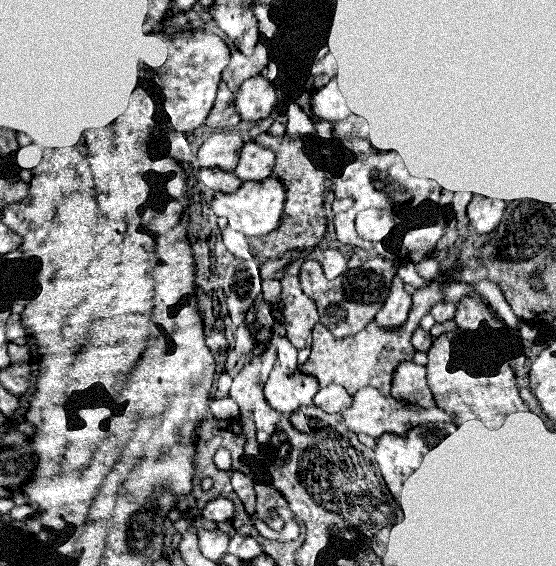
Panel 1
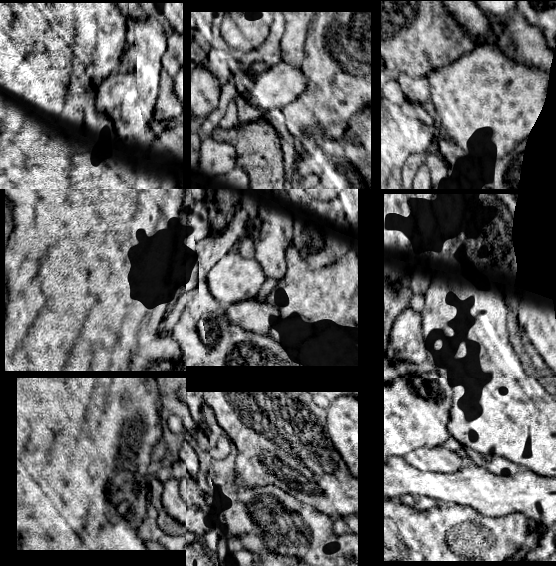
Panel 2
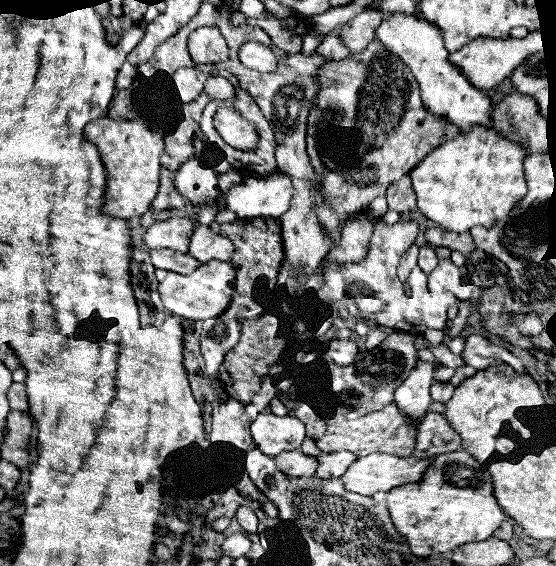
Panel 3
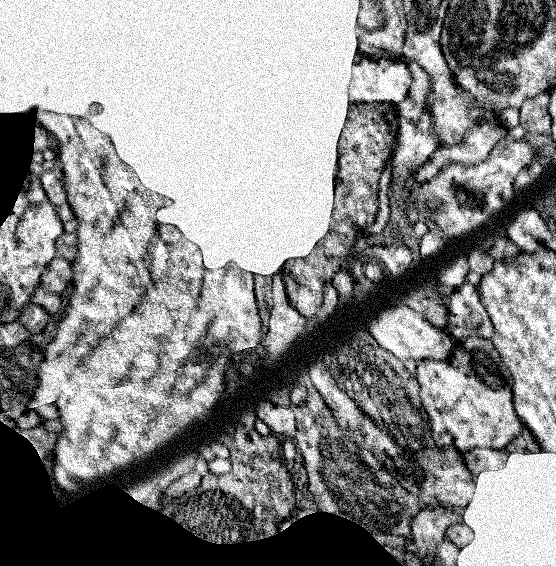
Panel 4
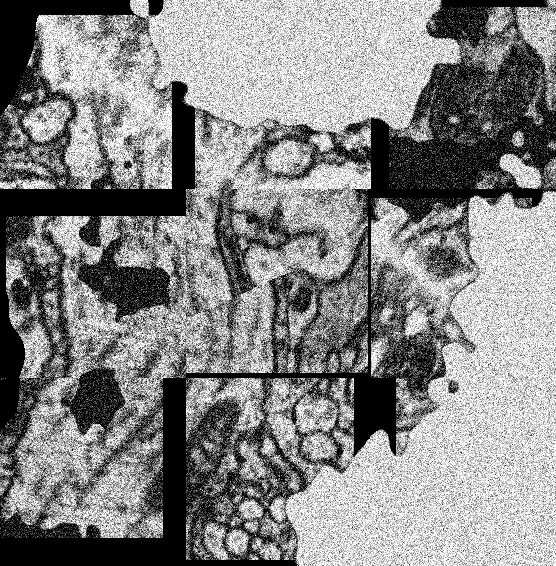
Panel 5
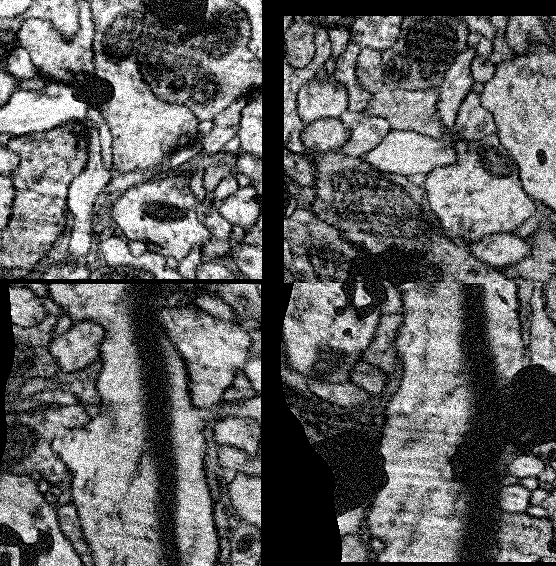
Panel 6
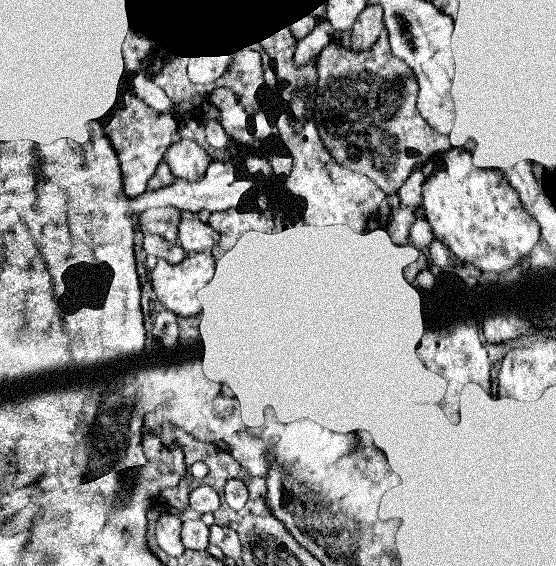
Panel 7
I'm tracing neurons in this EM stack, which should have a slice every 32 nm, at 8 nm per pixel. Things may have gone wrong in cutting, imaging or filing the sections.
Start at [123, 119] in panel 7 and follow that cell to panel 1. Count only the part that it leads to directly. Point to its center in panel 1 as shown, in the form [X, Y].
[190, 64]

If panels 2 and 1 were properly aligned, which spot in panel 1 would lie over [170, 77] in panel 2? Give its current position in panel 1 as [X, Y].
[230, 91]

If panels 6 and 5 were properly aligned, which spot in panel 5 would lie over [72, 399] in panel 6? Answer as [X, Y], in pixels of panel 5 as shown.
[43, 170]

